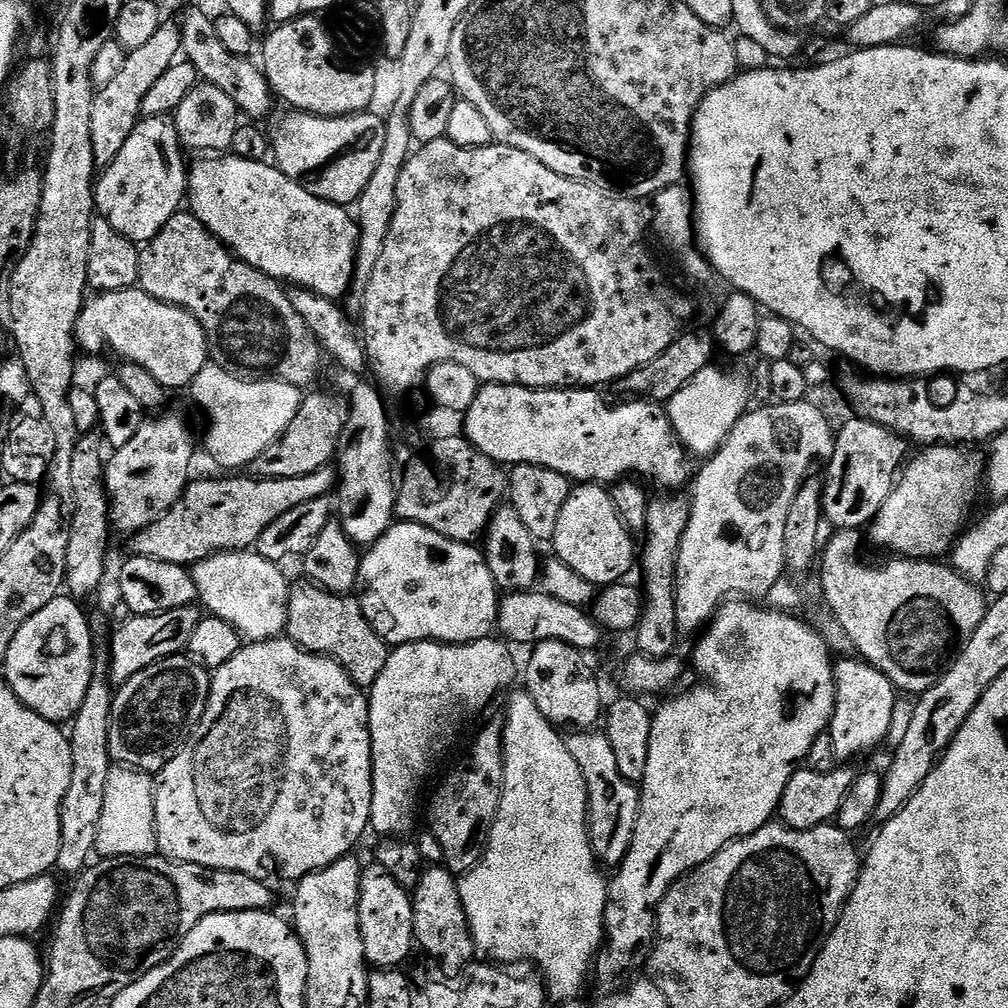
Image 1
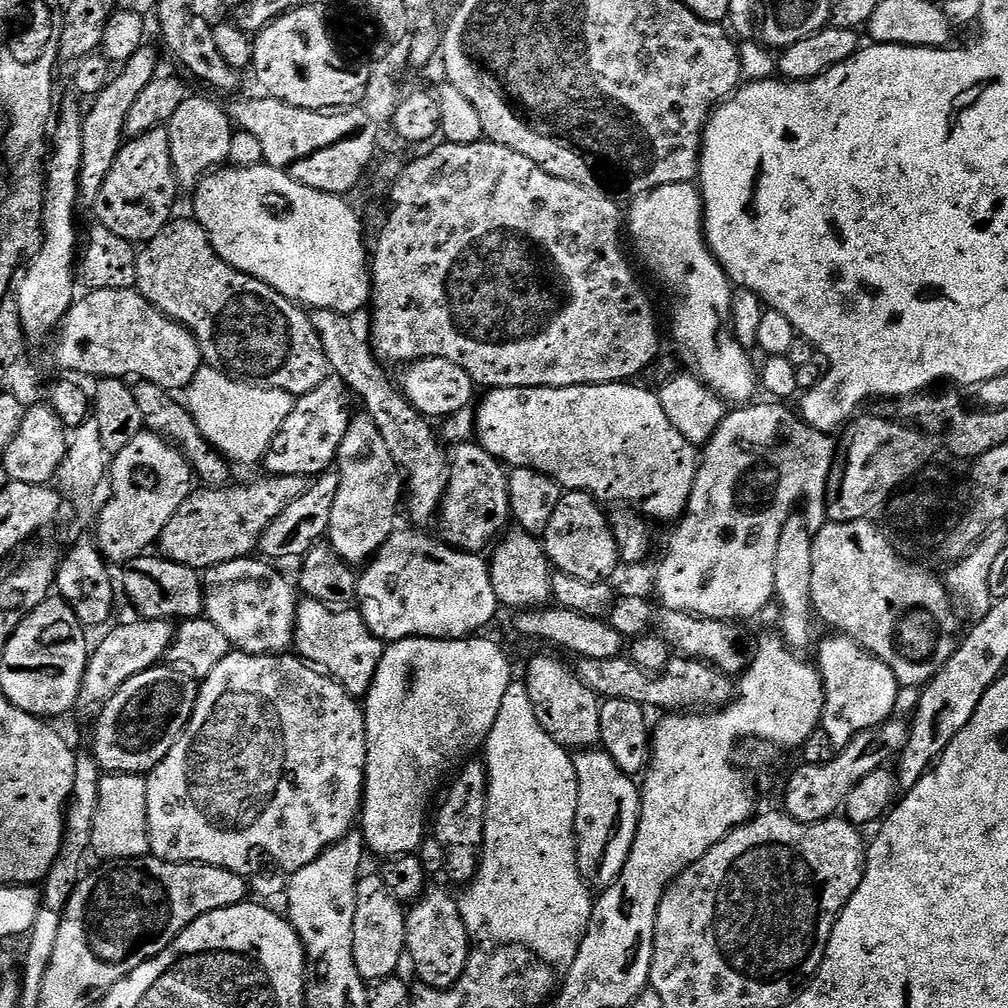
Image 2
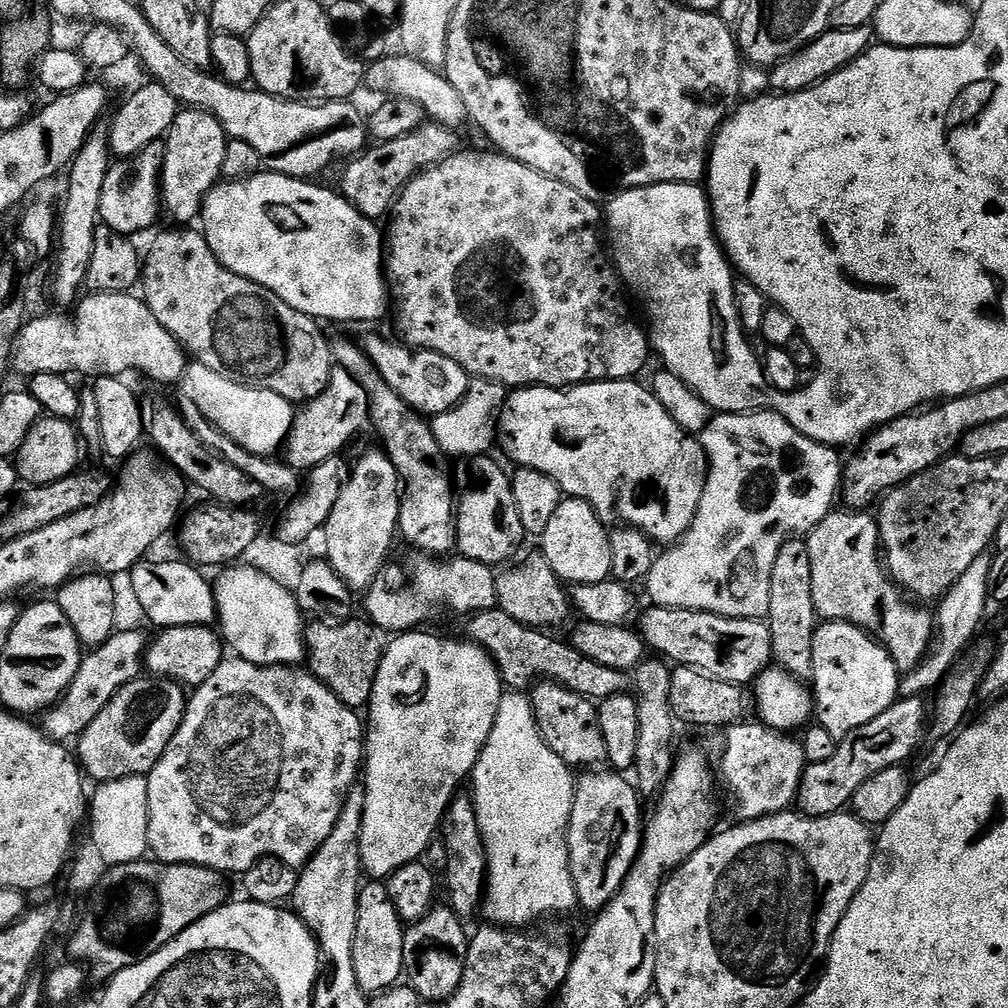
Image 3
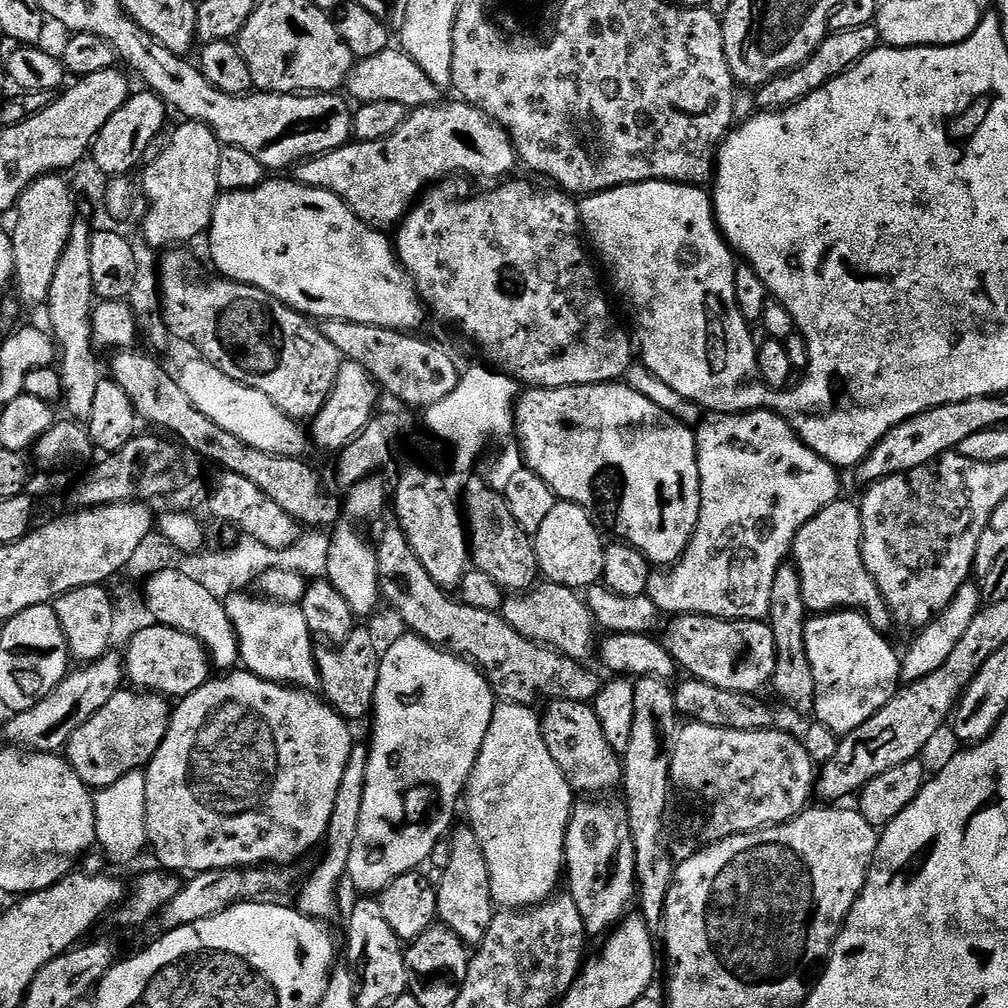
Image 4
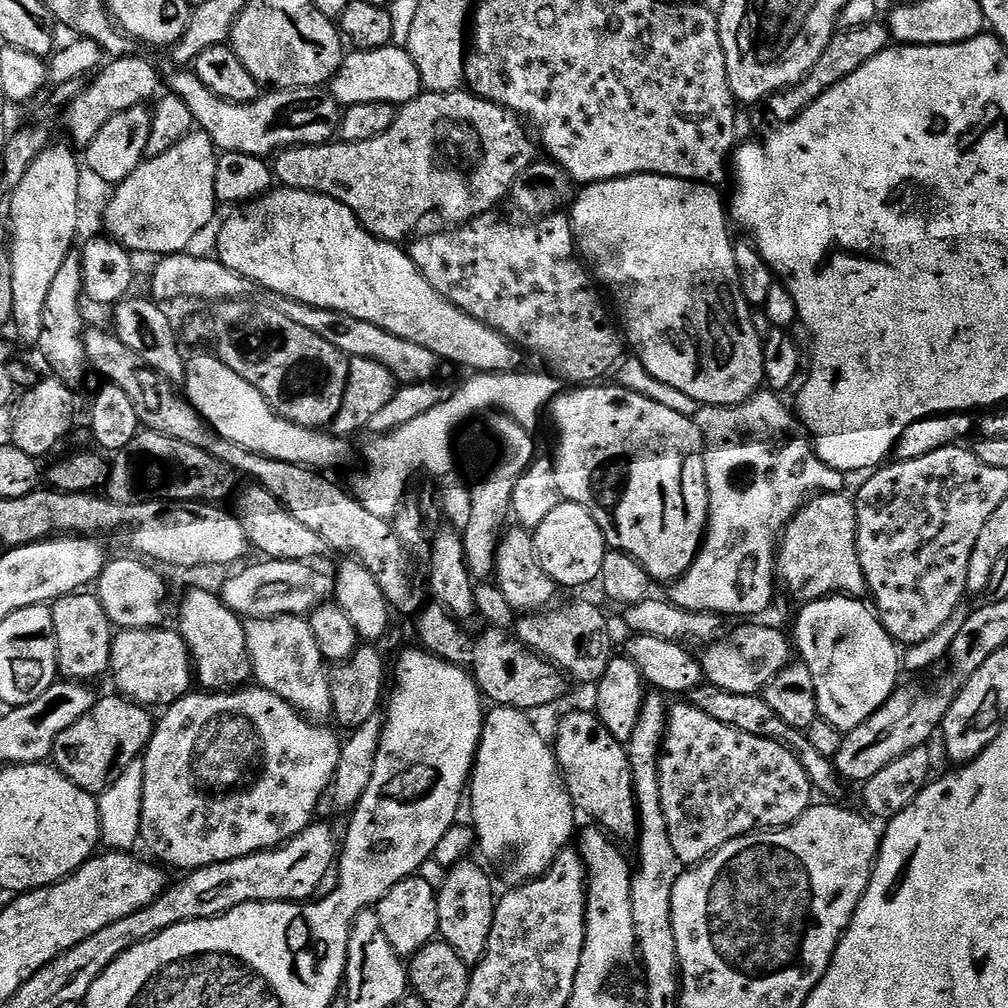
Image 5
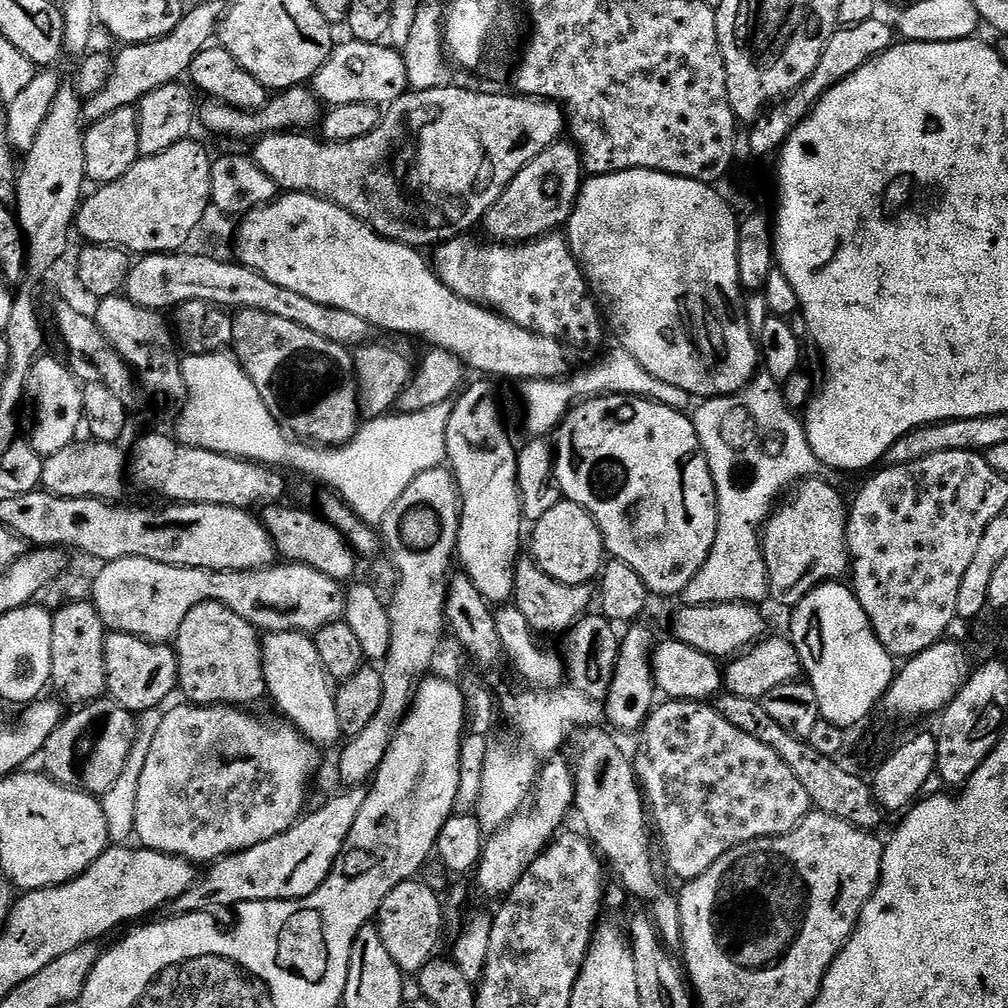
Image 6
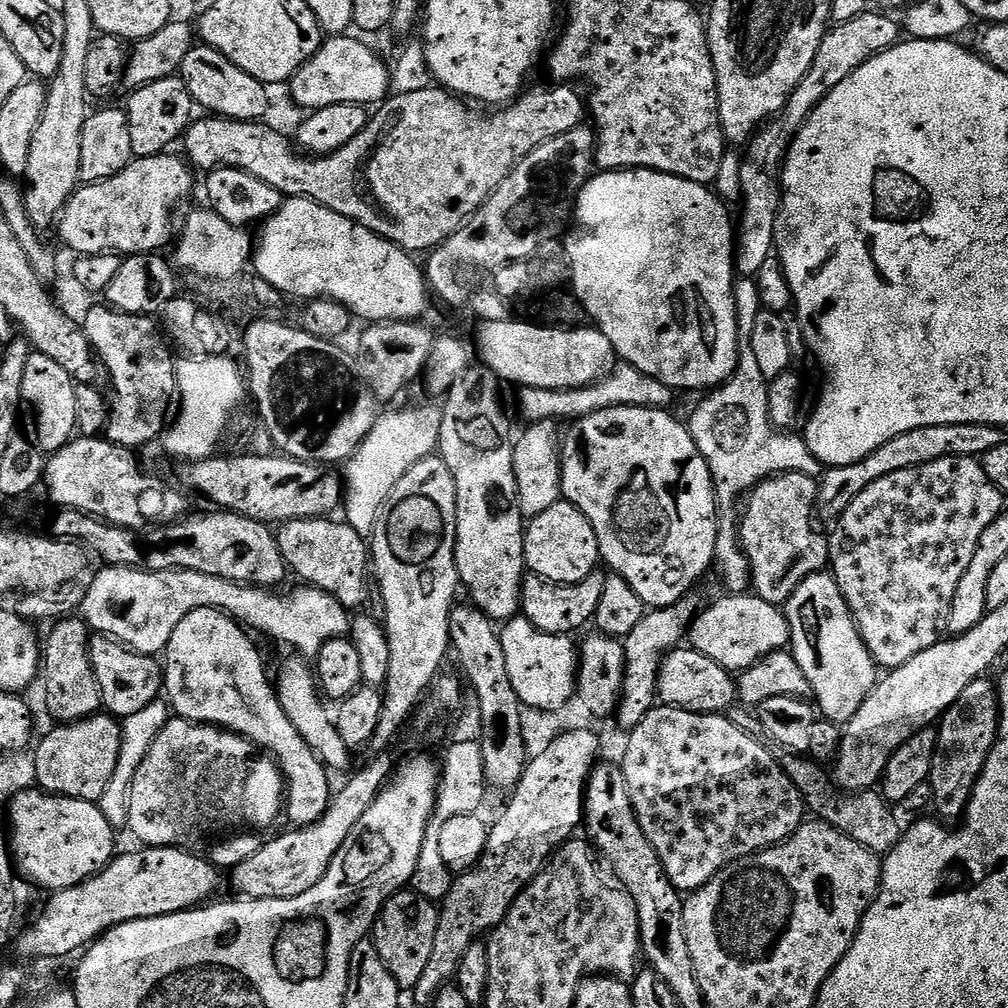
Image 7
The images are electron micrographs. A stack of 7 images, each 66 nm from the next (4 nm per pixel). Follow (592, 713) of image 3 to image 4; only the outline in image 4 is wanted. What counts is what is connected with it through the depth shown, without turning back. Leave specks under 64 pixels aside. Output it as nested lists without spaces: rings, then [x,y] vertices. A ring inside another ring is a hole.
[[[553,700],[542,712],[540,729],[550,750],[550,758],[558,762],[568,785],[576,794],[608,794],[611,788],[619,789],[624,778],[621,757],[606,742],[606,733],[591,703],[582,701]]]

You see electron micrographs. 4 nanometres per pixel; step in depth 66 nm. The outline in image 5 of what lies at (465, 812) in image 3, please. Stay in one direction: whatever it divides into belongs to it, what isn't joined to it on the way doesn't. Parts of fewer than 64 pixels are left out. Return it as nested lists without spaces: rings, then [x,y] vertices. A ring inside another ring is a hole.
[[[466,858],[458,862],[454,867],[445,871],[445,882],[436,893],[438,898],[438,922],[440,923],[439,939],[452,947],[462,958],[462,962],[469,966],[479,964],[480,959],[486,954],[486,946],[490,942],[490,930],[494,926],[494,914],[496,913],[497,893],[492,893],[492,880],[488,872],[480,864],[475,864],[475,859]]]

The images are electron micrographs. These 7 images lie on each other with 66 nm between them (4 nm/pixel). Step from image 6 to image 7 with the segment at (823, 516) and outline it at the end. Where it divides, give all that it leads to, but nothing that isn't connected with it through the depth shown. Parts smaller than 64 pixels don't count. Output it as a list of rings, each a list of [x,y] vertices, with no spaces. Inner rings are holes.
[[[781,472],[779,476],[771,476],[768,480],[762,481],[757,484],[751,492],[747,493],[746,501],[748,505],[744,508],[744,521],[738,524],[738,543],[743,551],[743,554],[748,559],[748,566],[752,574],[752,583],[755,595],[761,596],[766,602],[775,604],[777,606],[787,605],[790,597],[798,590],[798,586],[802,586],[802,582],[806,582],[806,578],[810,578],[814,574],[825,571],[830,564],[830,540],[827,535],[823,536],[818,529],[812,525],[812,512],[814,516],[814,509],[818,504],[818,497],[820,494],[820,485],[817,477],[807,476],[804,472]]]

